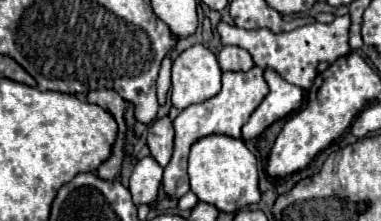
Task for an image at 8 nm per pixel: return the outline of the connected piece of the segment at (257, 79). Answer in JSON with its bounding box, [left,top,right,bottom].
[164,65,268,197]

